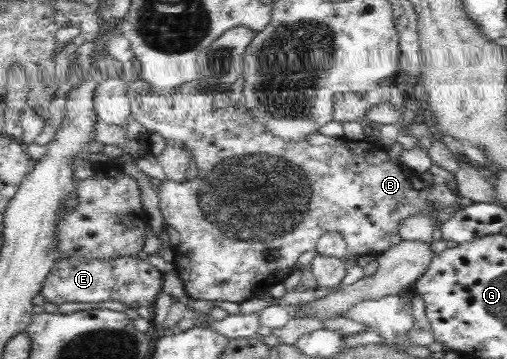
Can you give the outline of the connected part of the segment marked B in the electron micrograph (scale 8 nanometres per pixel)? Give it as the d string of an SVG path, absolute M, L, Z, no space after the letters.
M120 29L112 31L106 35L106 49L109 56L121 63L120 78L128 85L127 97L131 108L131 116L134 120L140 122L140 125L144 126L148 131L158 132L164 139L169 142L183 144L191 152L192 158L199 174L196 179L192 181L174 182L170 181L168 177L161 181L161 184L155 187L158 195L158 207L164 217L164 224L172 225L180 233L180 241L176 247L172 247L174 250L174 260L171 264L171 269L176 271L183 281L184 290L186 295L194 300L204 299L211 301L232 301L241 303L255 297L261 291L269 290L270 287L283 283L284 280L297 269L296 261L302 253L306 251L312 251L318 243L318 240L322 235L326 233L336 233L342 236L347 245L347 252L349 256L356 257L357 259L368 259L376 257L379 253L385 251L385 249L391 248L392 245L399 244L400 238L396 234L396 229L400 225L400 221L404 221L406 217L414 215L414 213L420 213L420 211L426 211L426 209L434 209L434 211L440 211L442 207L446 205L452 205L458 201L458 195L452 195L444 184L438 183L434 187L422 183L414 172L403 164L392 165L388 159L386 159L386 151L382 151L382 147L378 147L378 144L364 143L364 140L358 140L358 143L354 143L353 140L347 140L346 138L330 138L328 136L321 135L320 133L312 133L311 136L304 136L302 140L282 140L280 136L273 136L273 133L269 132L269 129L265 128L265 125L257 123L253 113L249 112L249 108L245 103L236 105L232 101L231 95L225 95L220 97L219 95L210 95L210 93L203 93L201 91L201 83L199 80L195 80L185 85L182 85L176 94L159 97L155 94L151 94L151 88L140 79L140 66L139 61L134 57L132 53L129 41L124 39Z

